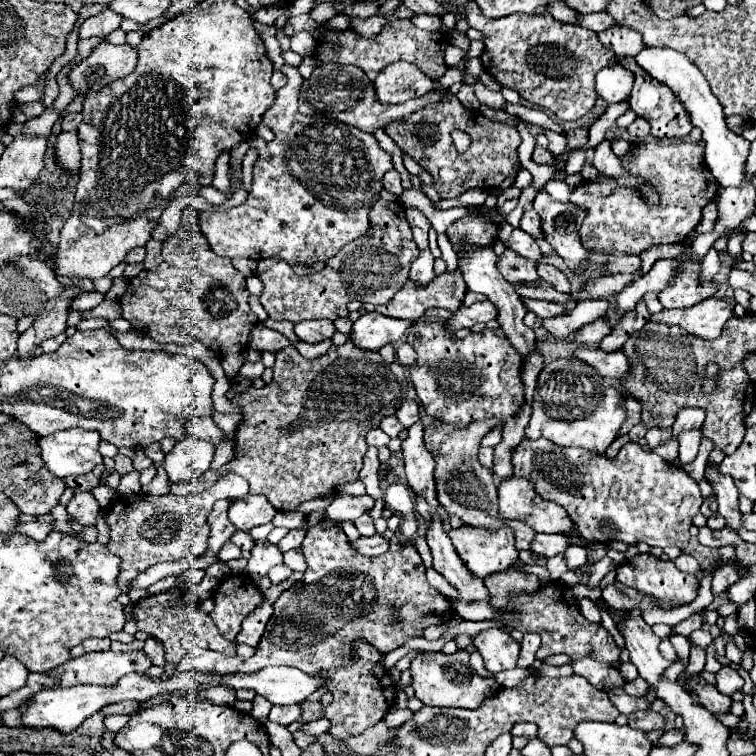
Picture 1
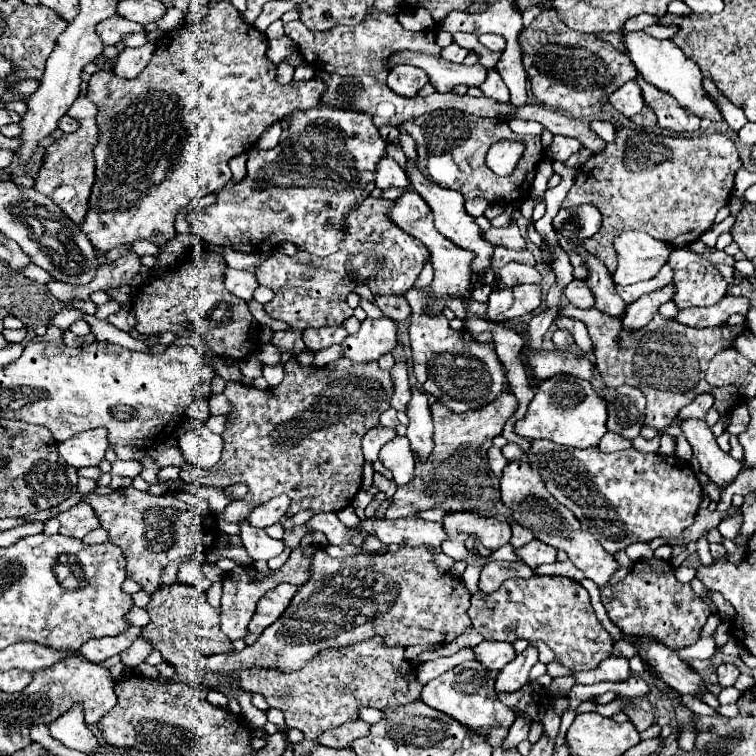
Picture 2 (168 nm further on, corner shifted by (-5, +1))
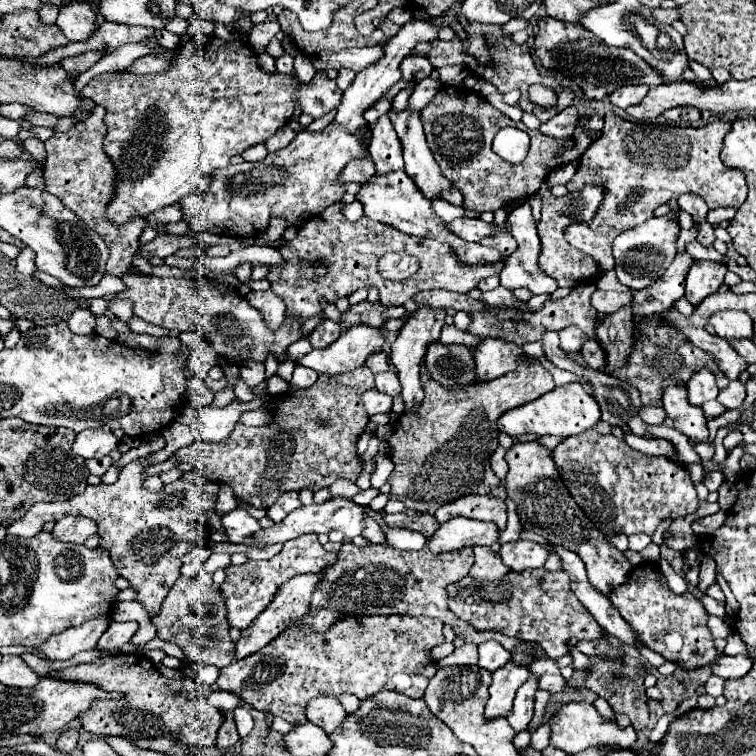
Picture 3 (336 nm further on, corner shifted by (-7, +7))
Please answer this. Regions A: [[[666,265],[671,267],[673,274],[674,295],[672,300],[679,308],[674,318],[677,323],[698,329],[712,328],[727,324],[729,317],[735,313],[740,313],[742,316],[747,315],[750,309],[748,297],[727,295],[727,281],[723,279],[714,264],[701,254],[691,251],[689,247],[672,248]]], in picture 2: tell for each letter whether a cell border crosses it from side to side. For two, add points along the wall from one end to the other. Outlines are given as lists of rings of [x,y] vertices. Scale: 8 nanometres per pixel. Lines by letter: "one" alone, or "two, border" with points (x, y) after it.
A: two, border (726, 294), (712, 304), (688, 306), (679, 310)

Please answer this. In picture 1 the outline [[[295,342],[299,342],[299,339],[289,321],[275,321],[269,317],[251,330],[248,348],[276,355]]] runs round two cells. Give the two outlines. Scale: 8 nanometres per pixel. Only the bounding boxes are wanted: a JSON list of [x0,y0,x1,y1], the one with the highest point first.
[[262,317,299,343],[248,323,291,355]]

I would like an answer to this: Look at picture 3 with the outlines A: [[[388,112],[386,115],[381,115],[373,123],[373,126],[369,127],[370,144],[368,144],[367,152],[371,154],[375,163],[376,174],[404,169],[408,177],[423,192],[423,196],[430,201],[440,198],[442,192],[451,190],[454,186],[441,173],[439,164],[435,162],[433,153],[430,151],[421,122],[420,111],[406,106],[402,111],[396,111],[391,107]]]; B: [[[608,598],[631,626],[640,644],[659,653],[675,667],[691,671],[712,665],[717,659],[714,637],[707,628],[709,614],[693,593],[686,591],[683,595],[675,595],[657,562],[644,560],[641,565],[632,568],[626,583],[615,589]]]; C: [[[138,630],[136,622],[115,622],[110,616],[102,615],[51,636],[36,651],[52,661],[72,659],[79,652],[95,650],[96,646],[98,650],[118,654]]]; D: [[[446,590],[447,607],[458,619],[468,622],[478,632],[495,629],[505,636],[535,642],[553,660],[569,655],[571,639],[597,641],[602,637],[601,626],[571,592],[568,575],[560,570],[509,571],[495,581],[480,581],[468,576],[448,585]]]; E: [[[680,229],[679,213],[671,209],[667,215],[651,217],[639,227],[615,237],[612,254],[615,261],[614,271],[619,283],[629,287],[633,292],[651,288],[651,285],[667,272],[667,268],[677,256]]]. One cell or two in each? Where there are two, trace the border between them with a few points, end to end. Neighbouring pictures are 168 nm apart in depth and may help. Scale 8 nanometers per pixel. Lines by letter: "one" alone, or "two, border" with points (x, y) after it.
A: two, border (387, 114), (401, 145), (404, 168)
B: one
C: two, border (111, 619), (96, 642), (97, 645)
D: one
E: one

